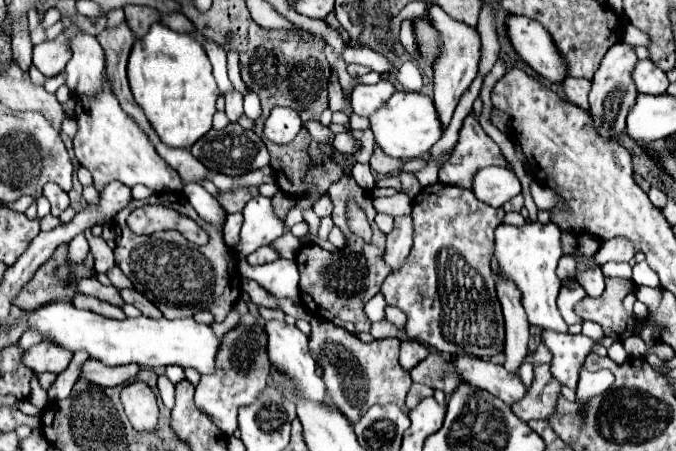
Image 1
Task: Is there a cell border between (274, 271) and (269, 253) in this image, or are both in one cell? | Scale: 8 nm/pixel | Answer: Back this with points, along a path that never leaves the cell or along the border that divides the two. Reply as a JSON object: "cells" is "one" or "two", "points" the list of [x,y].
{"cells":"two","points":[[246,259],[246,261],[251,266],[265,265],[269,264],[269,262],[274,262],[275,260],[282,259]]}

